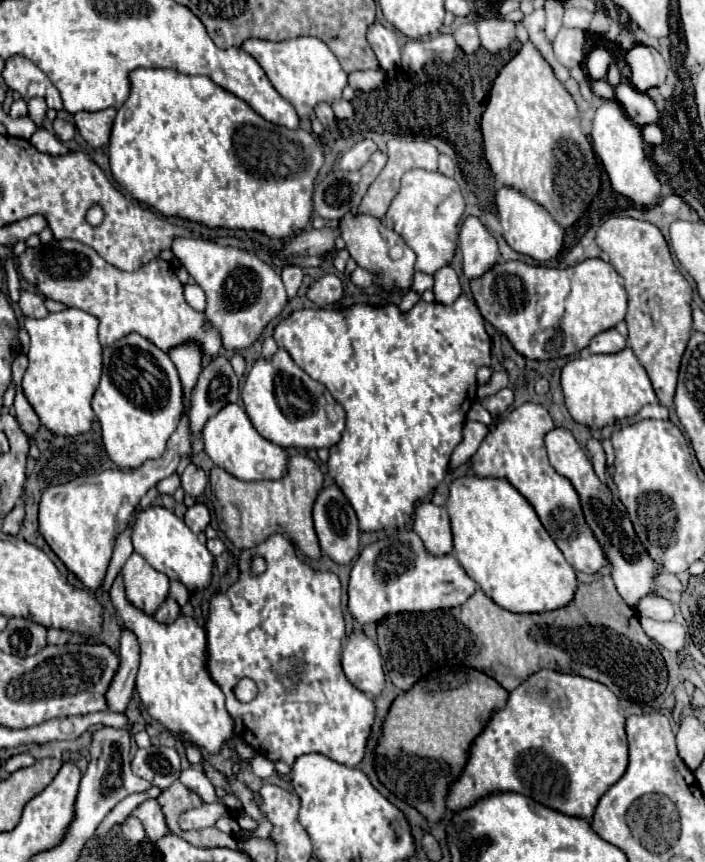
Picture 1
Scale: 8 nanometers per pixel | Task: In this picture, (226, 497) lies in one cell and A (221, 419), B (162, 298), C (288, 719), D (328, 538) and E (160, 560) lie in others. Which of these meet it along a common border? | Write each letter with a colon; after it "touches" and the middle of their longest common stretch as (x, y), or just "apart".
A: touches (254, 480)
B: apart
C: touches (271, 534)
D: touches (313, 523)
E: apart

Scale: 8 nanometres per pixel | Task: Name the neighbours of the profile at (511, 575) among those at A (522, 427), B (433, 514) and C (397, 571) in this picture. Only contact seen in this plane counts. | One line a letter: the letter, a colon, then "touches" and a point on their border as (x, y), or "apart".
A: touches (535, 512)
B: touches (450, 527)
C: touches (464, 570)

